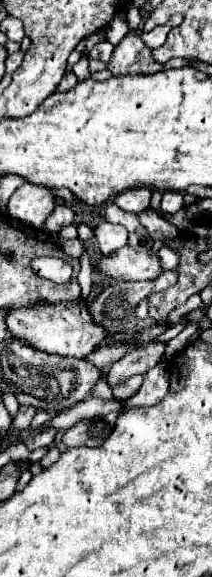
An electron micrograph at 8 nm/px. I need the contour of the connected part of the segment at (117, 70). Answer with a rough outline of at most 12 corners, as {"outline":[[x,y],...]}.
{"outline":[[126,36],[112,52],[108,70],[154,74],[191,66],[195,60],[173,58],[158,64],[138,36]]}

